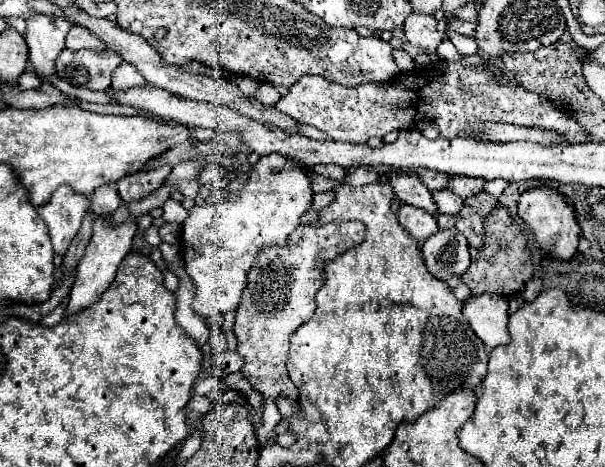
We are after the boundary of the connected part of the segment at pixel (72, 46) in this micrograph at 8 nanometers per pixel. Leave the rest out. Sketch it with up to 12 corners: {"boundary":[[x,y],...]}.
{"boundary":[[73,26],[65,38],[67,50],[107,50],[87,28]]}

